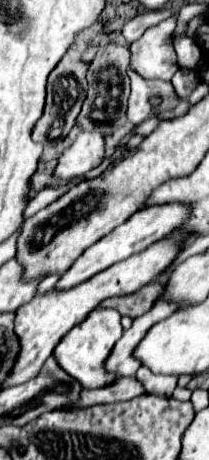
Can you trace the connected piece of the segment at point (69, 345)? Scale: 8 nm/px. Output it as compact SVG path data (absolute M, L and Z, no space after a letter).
M95 309L89 313L89 317L85 321L75 325L55 347L53 355L59 361L59 365L71 377L75 377L85 389L99 389L99 387L113 385L117 381L117 375L111 375L111 371L105 369L105 361L107 361L113 345L119 341L121 333L123 333L123 327L119 321L121 321L121 315L115 313L113 309Z

